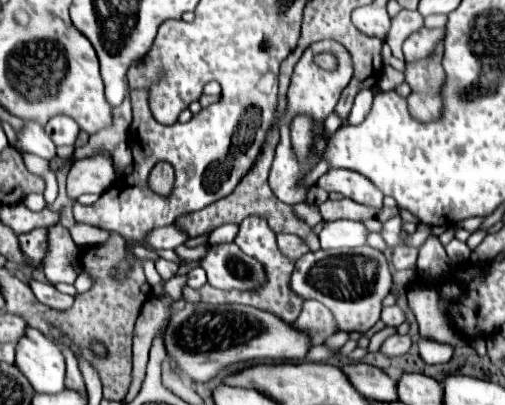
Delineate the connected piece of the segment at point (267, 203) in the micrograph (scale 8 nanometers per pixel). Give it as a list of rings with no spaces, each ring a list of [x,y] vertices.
[[[275,125],[275,127],[272,127],[268,131],[267,139],[262,147],[260,157],[256,159],[254,167],[246,173],[246,177],[238,183],[238,187],[236,187],[228,197],[224,197],[224,199],[220,199],[220,201],[208,205],[208,207],[202,209],[202,211],[194,211],[194,213],[180,215],[180,217],[176,219],[176,225],[178,225],[184,233],[188,233],[188,237],[194,239],[194,237],[200,237],[200,235],[212,233],[216,227],[226,225],[226,223],[234,223],[234,225],[238,225],[244,217],[248,217],[248,215],[252,215],[252,213],[258,213],[258,215],[262,215],[262,217],[268,221],[268,225],[270,225],[276,233],[294,233],[294,235],[298,235],[300,239],[304,239],[306,245],[308,245],[312,251],[320,249],[318,235],[314,233],[314,229],[308,227],[308,223],[306,223],[304,219],[296,217],[296,211],[294,211],[290,205],[284,205],[282,201],[278,201],[276,195],[272,193],[272,189],[268,187],[268,171],[270,171],[270,165],[272,165],[274,152],[279,139],[279,130]]]

